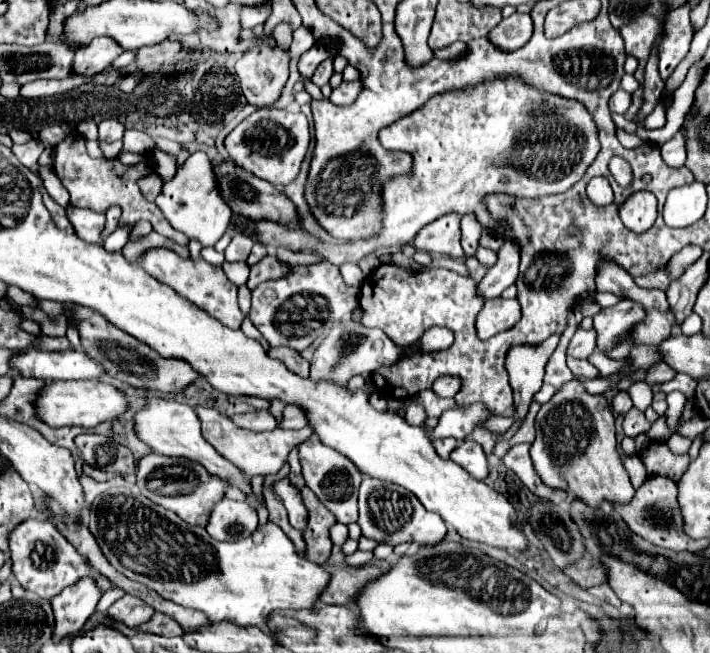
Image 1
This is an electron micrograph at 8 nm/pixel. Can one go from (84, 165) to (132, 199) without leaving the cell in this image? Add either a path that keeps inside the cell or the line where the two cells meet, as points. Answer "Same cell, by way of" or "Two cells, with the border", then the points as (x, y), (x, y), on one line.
Same cell, by way of (116, 193)

